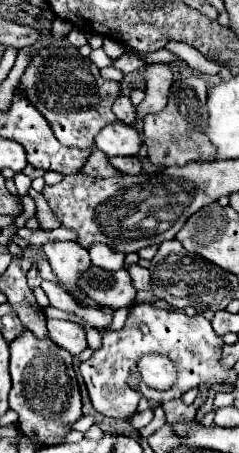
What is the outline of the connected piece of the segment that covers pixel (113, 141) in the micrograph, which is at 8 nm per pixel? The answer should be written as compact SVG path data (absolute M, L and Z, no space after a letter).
M122 122L108 124L96 136L96 148L102 150L108 158L112 156L138 156L142 144L142 136L134 126L126 126Z

